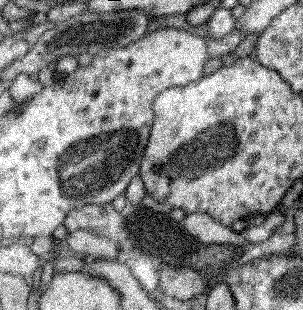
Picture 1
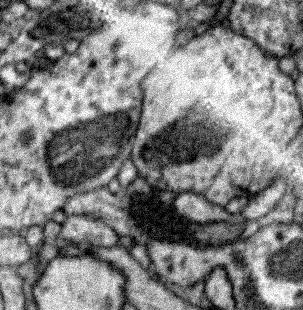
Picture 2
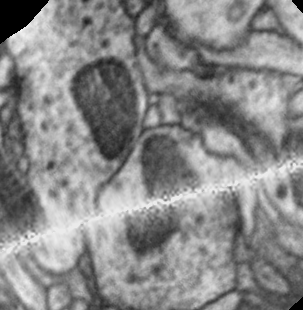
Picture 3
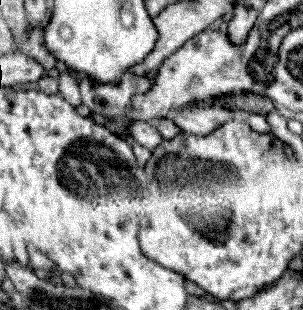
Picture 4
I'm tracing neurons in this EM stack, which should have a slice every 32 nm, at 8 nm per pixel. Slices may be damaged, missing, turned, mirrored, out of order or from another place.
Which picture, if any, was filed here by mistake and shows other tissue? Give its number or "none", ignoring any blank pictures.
none

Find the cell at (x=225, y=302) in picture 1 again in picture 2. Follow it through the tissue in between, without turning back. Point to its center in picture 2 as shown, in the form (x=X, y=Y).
(x=218, y=288)

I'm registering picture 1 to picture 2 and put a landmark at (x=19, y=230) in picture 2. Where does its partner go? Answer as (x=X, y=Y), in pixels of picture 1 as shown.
(x=24, y=240)

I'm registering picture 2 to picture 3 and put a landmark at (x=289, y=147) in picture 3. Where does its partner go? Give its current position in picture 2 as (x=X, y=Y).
(x=239, y=252)

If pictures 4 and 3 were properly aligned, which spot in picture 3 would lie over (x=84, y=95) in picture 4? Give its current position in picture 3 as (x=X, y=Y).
(x=151, y=36)

